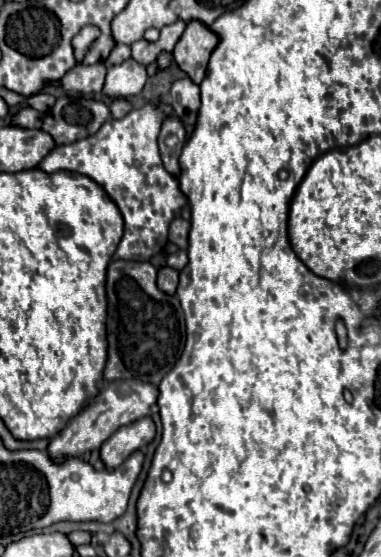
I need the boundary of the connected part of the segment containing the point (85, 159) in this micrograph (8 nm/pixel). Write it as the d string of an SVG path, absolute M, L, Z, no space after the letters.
M146 104L120 120L106 120L96 134L76 140L76 144L52 148L52 152L38 164L38 168L48 174L58 170L80 172L104 186L124 218L124 236L114 260L150 260L158 254L168 242L170 222L188 202L178 180L166 172L156 144L160 124L170 114L172 110L168 104Z

